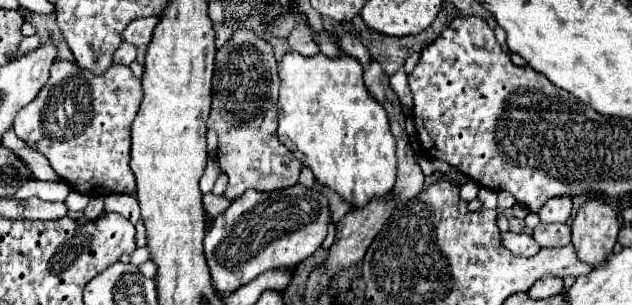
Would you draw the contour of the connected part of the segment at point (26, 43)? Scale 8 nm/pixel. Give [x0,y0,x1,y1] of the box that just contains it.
[16,34,41,57]

